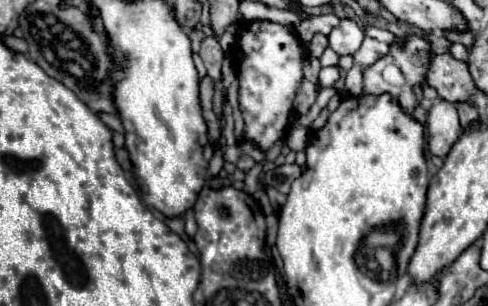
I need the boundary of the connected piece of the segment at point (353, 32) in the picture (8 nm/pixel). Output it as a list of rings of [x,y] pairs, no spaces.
[[[348,17],[340,19],[340,25],[336,25],[328,35],[330,47],[338,55],[354,55],[360,49],[362,39],[364,39],[364,29]]]

